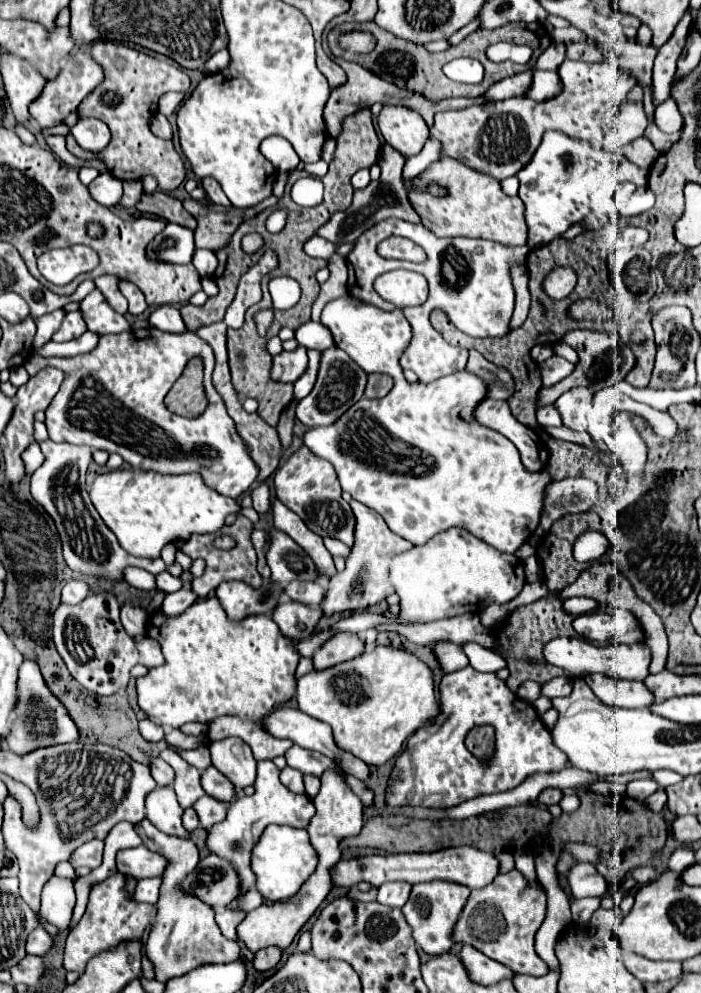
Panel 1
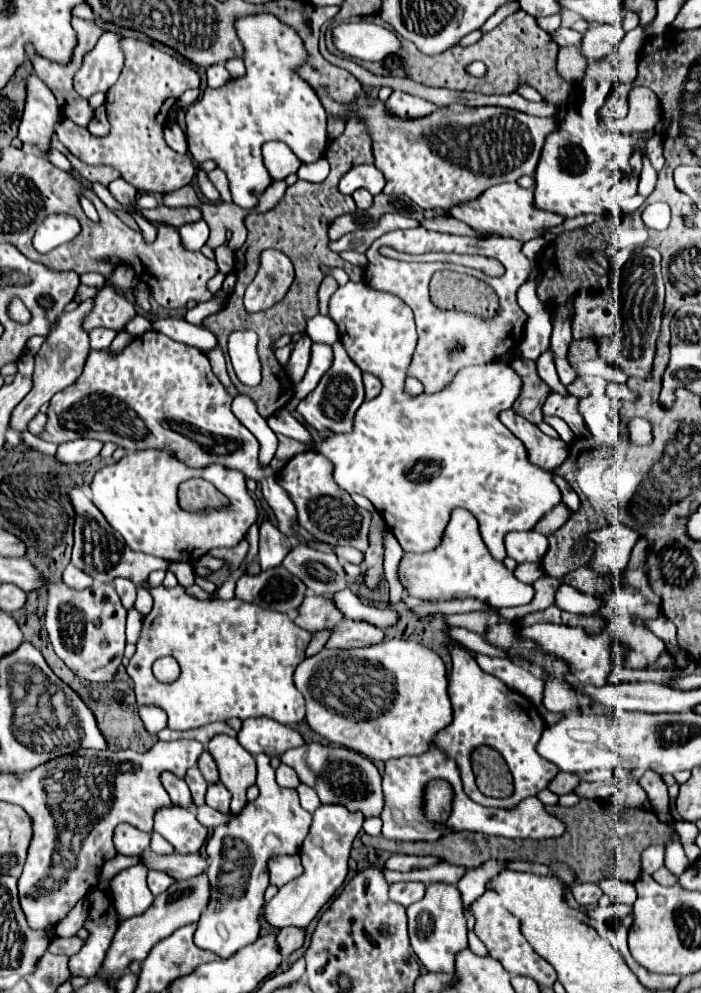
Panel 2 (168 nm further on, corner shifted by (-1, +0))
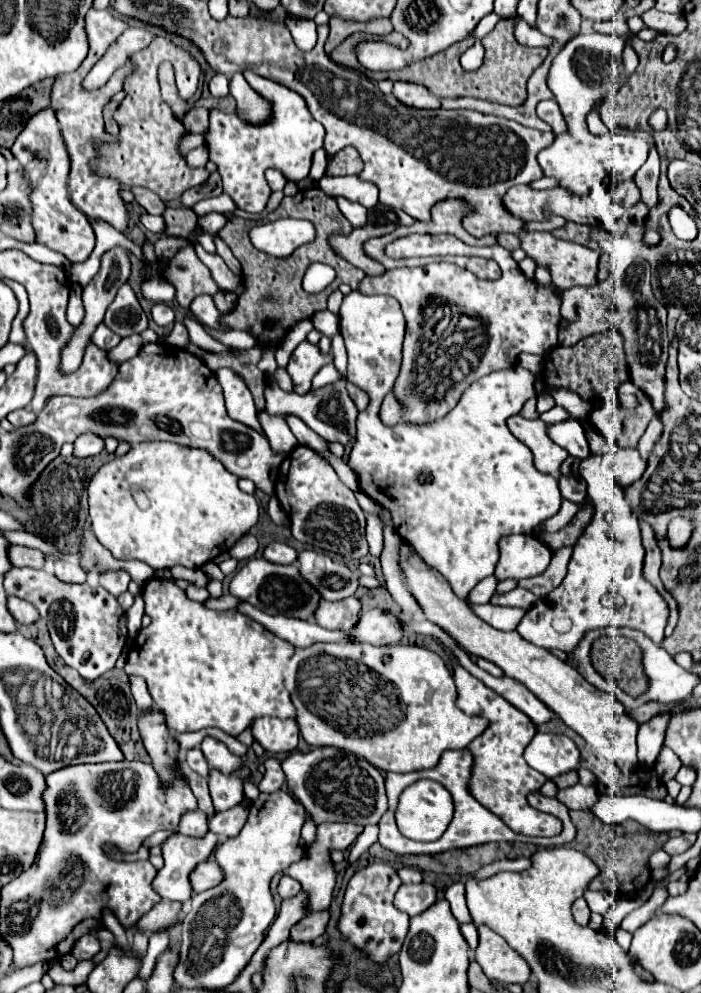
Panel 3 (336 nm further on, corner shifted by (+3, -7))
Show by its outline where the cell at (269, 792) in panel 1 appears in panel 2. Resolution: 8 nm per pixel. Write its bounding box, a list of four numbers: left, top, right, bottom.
[193,753,313,959]

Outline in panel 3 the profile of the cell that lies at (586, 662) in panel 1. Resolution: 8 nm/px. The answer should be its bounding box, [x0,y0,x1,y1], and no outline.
[517,456,669,652]

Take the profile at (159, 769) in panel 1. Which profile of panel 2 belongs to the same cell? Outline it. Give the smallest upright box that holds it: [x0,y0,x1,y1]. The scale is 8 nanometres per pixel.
[163,773,197,811]

